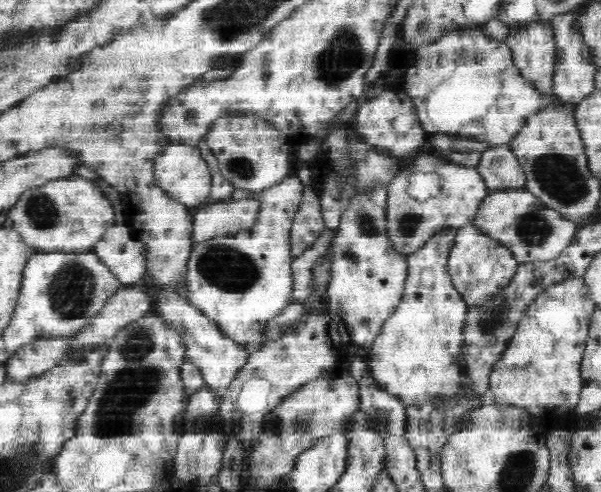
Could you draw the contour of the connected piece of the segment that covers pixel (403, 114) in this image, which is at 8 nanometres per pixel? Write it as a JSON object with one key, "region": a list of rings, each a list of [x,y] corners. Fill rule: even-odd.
{"region":[[[381,92],[371,99],[357,103],[355,109],[347,109],[355,113],[356,134],[375,151],[391,157],[405,157],[417,153],[417,149],[425,141],[425,131],[416,115],[416,107],[411,103],[407,93]]]}

